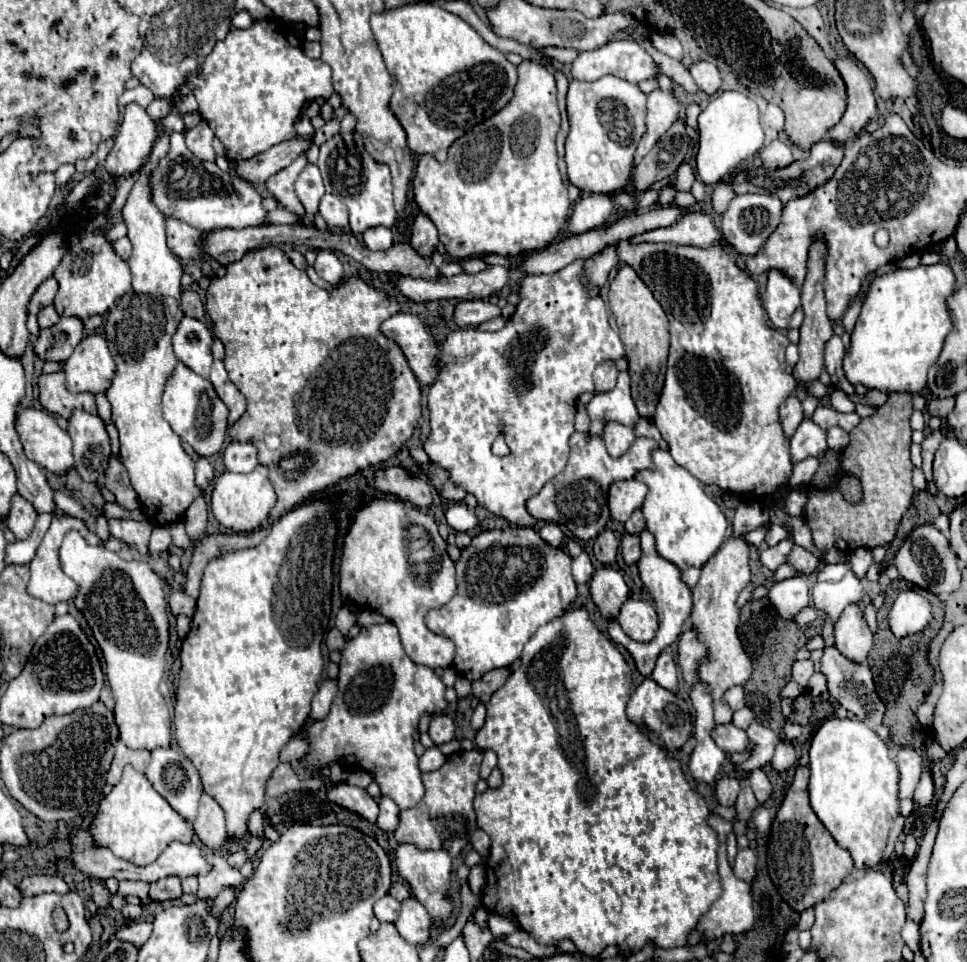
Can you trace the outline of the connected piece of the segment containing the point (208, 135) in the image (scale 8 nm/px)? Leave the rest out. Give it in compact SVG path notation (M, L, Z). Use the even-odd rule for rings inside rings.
M201 120L195 128L187 132L187 148L201 160L215 162L215 150L213 150L213 130L205 120Z

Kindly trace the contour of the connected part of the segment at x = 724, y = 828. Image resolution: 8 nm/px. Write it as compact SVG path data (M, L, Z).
M711 814L709 816L709 824L717 830L719 834L719 876L721 876L721 886L723 886L723 894L721 898L709 908L709 912L705 912L705 916L701 916L701 920L697 922L697 932L701 934L701 938L707 942L707 940L715 940L719 938L721 934L725 932L731 932L731 934L741 934L741 932L749 932L753 928L753 922L755 922L755 908L753 908L753 894L751 894L751 886L743 880L737 880L729 862L727 862L727 850L725 850L725 838L727 834L733 830L731 822L717 816L717 814Z

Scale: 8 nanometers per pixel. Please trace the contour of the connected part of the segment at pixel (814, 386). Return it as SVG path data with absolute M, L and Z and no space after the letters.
M816 380L809 384L803 385L802 388L805 391L810 392L812 395L814 395L817 398L821 398L825 395L831 395L834 390L833 388L829 388L829 387L825 386L819 380Z

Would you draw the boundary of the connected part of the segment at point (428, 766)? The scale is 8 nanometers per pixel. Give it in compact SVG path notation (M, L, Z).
M431 746L419 758L419 770L421 772L433 772L433 770L441 768L441 764L445 764L445 760L447 760L447 756L437 746Z

